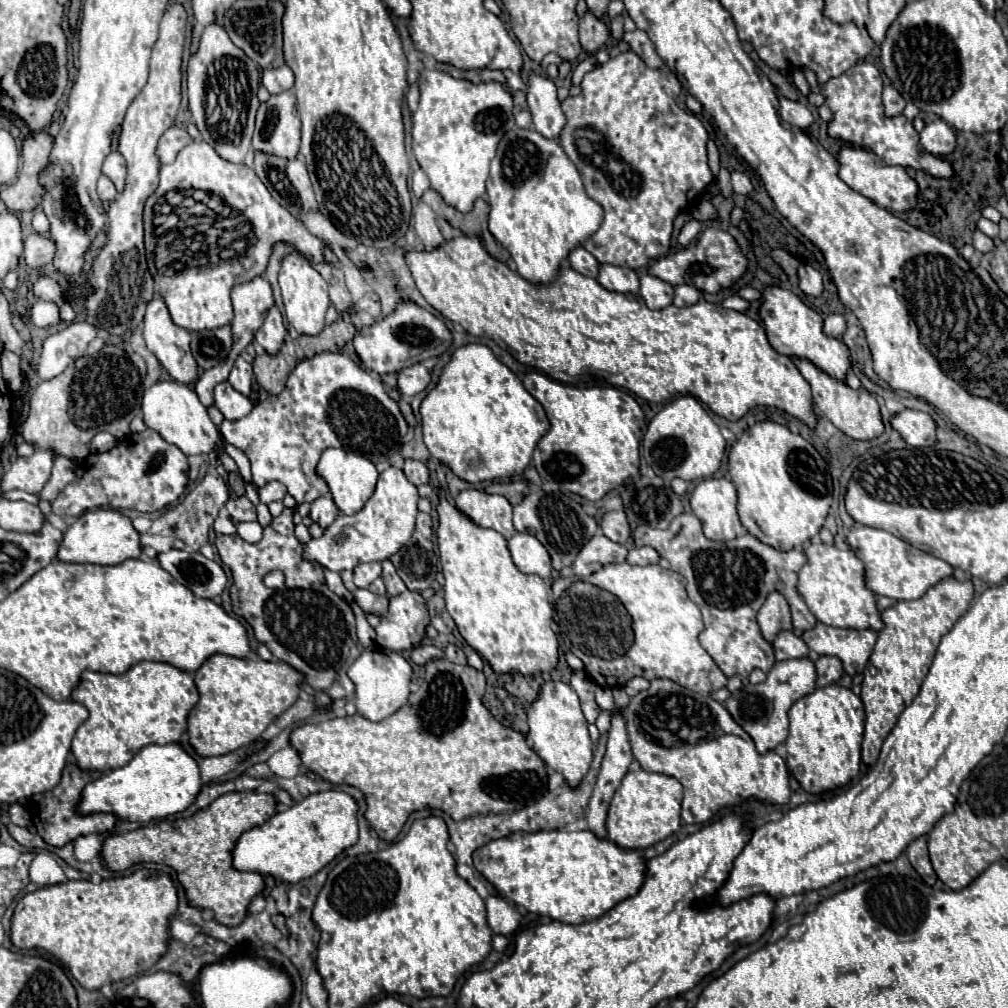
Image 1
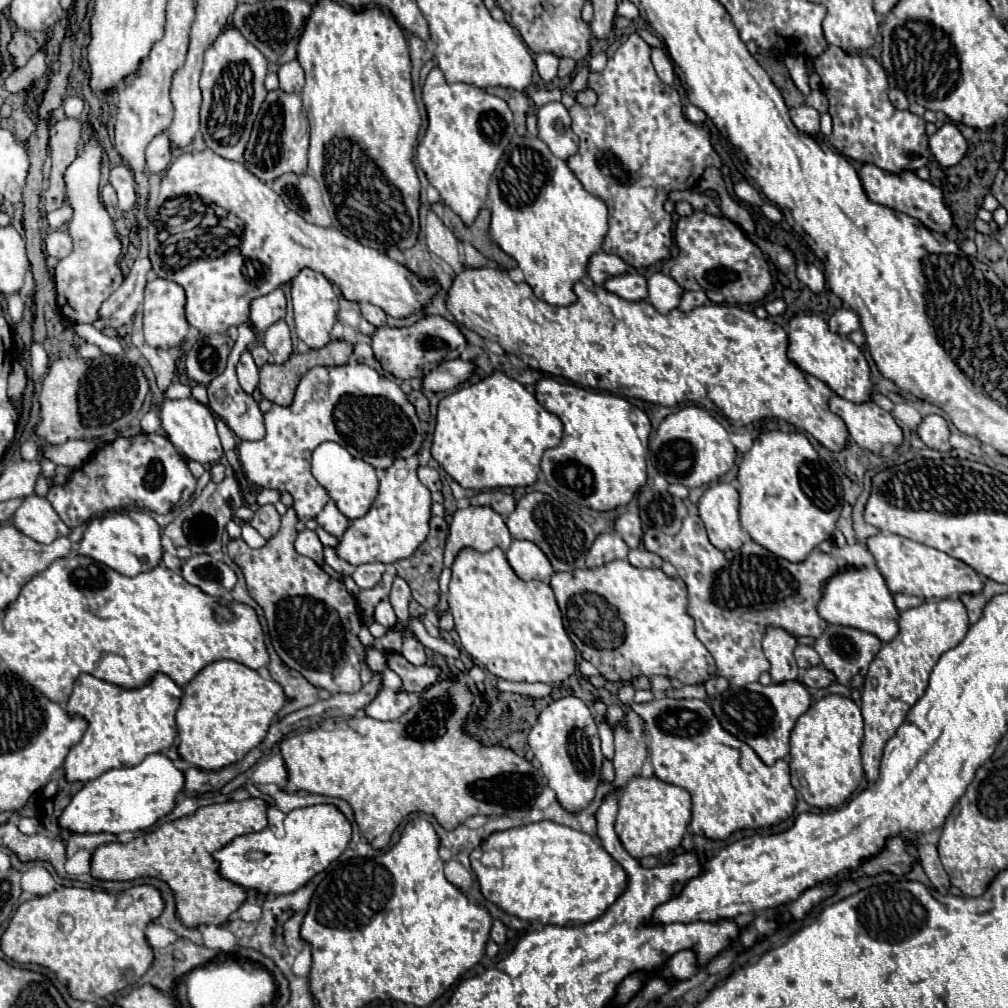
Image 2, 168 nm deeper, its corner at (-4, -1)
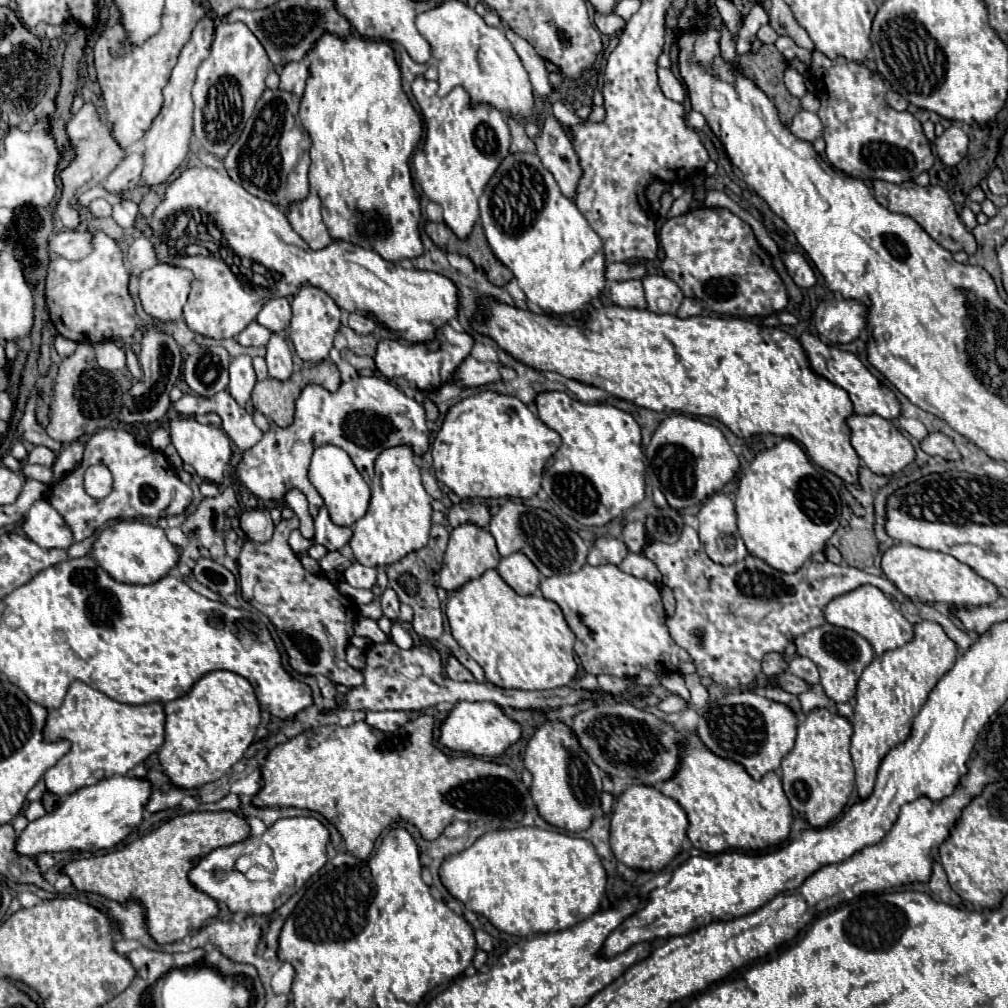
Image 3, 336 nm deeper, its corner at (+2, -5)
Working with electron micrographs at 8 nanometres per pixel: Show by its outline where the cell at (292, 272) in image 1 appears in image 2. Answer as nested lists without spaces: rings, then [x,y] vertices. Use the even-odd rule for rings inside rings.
[[[303,269],[293,281],[291,281],[291,303],[295,313],[295,329],[299,339],[309,345],[311,349],[325,347],[331,341],[331,329],[337,321],[337,309],[339,299],[333,291],[333,285],[317,271]]]

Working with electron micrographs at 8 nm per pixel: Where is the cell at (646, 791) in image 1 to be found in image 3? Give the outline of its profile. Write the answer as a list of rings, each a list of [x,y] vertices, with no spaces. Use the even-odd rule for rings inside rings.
[[[635,783],[617,799],[613,807],[611,849],[617,861],[627,867],[657,873],[681,851],[687,825],[687,813],[675,799],[663,795],[651,785]]]

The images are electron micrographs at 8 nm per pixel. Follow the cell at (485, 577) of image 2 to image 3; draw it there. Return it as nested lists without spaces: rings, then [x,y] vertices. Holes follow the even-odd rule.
[[[487,569],[481,577],[455,589],[447,599],[445,613],[453,639],[483,667],[487,679],[501,689],[555,689],[569,685],[577,673],[573,659],[575,635],[567,627],[559,605],[537,595],[517,595],[495,569]]]

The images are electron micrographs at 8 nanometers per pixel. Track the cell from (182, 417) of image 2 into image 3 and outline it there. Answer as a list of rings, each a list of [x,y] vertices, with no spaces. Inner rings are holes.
[[[175,415],[169,419],[169,431],[171,431],[171,439],[173,445],[179,453],[179,457],[185,463],[191,463],[195,467],[195,473],[211,483],[221,483],[225,477],[225,467],[229,463],[231,457],[231,441],[229,437],[213,425],[203,425],[199,421],[195,421],[193,417],[185,417],[185,415]]]

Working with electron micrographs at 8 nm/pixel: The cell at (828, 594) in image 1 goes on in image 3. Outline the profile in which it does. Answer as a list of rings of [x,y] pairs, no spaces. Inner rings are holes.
[[[861,585],[849,593],[843,593],[827,603],[825,619],[831,625],[851,629],[863,635],[875,649],[877,655],[883,655],[889,649],[903,647],[909,639],[913,639],[913,625],[901,615],[901,611],[885,597],[885,593],[873,585]]]

